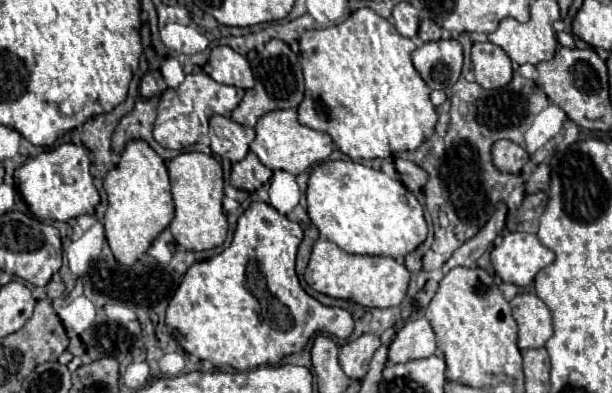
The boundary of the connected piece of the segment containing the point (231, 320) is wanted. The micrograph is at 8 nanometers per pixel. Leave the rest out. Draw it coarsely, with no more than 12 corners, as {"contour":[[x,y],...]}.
{"contour":[[252,202],[166,310],[188,354],[250,370],[350,312],[298,282],[302,228]]}

